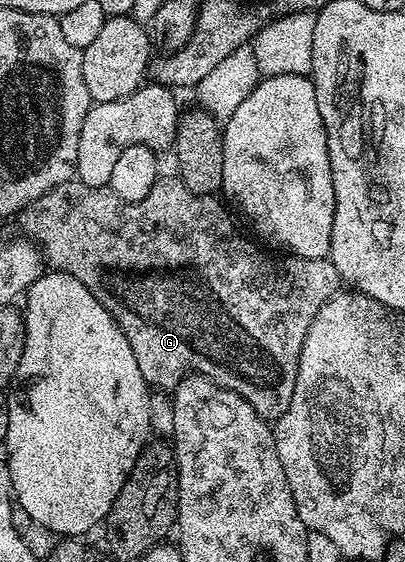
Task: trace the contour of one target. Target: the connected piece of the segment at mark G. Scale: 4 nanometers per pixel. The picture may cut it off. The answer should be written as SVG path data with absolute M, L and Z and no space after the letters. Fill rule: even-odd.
M72 178L66 180L64 184L50 188L42 198L26 209L22 217L24 218L23 228L28 232L24 233L37 245L42 259L52 269L67 272L73 278L77 278L77 282L81 282L81 286L85 286L85 290L89 290L89 294L93 294L93 298L97 298L97 302L101 302L101 306L109 310L109 314L125 334L133 350L133 358L137 358L141 378L145 378L145 382L152 389L174 390L188 374L208 376L223 388L241 394L241 398L245 398L245 402L249 402L249 406L257 410L261 419L274 422L285 414L285 410L289 410L289 402L293 398L293 386L297 386L297 370L301 362L301 348L305 346L305 334L309 334L309 326L313 318L317 318L321 306L325 306L325 302L329 302L331 297L340 291L341 281L330 259L301 258L290 254L270 256L269 253L262 252L254 244L256 243L254 239L246 240L239 233L234 218L227 213L228 205L222 199L219 199L220 201L215 199L219 198L214 195L193 194L193 190L185 187L183 181L178 178L172 178L172 180L160 178L156 180L153 190L145 194L145 198L137 202L125 202L116 192L107 188L85 186L85 182Z

